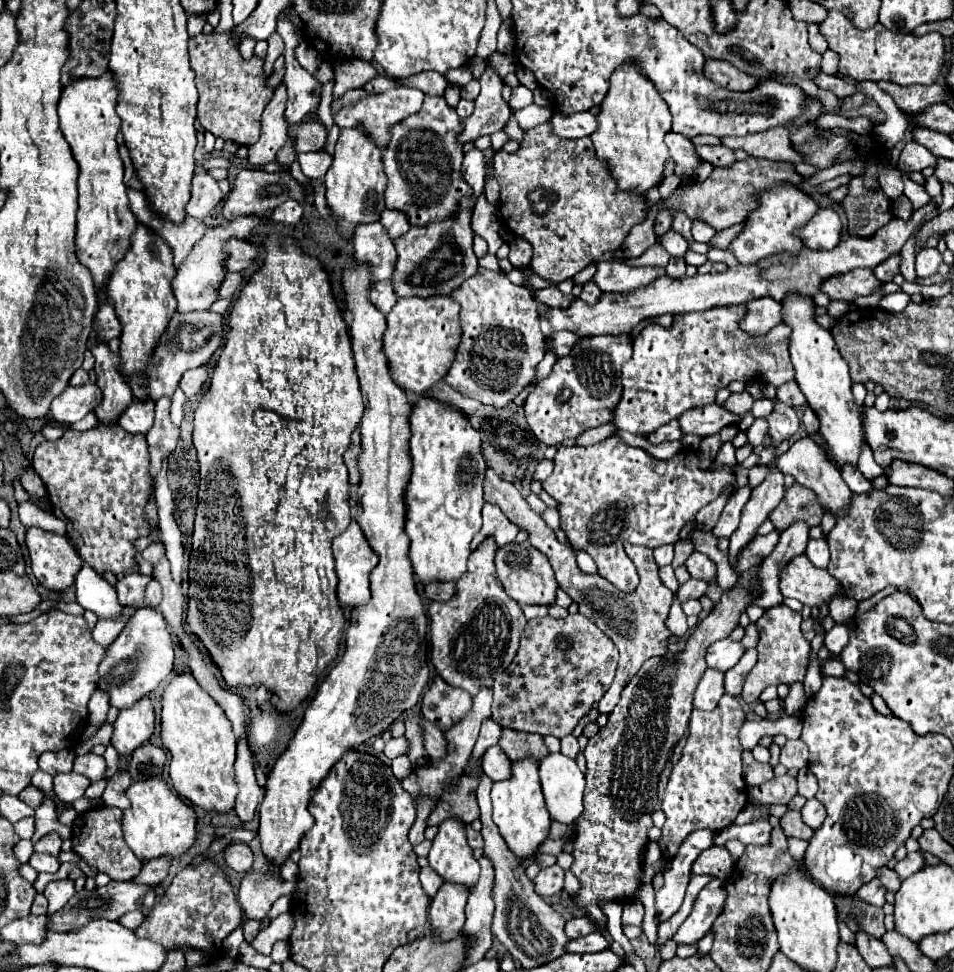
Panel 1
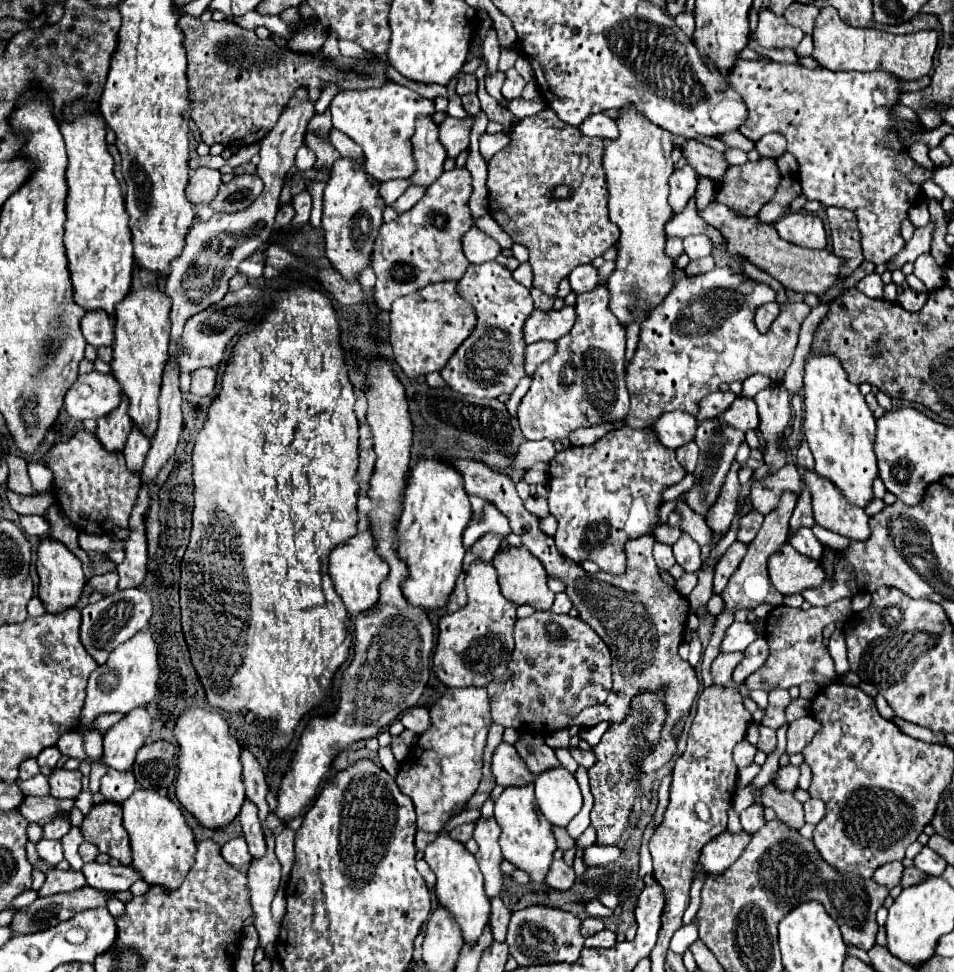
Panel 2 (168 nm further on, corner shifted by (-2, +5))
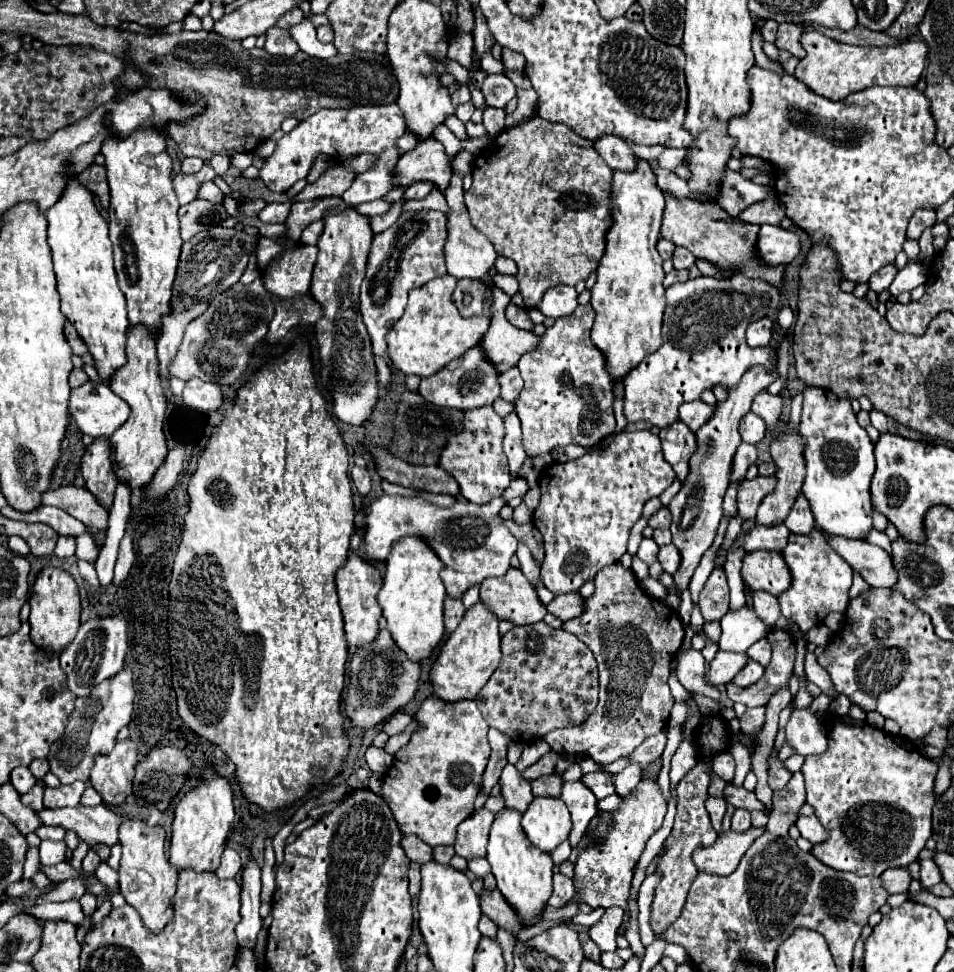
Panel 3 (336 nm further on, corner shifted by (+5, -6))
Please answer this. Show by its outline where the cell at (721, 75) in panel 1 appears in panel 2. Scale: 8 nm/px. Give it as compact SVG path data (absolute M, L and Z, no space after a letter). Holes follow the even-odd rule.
M739 59L735 63L735 69L731 71L731 85L733 89L743 97L743 101L747 103L747 121L737 129L739 133L743 133L747 139L751 141L759 141L763 135L767 133L781 133L787 139L787 151L797 159L799 171L797 171L797 181L801 183L801 193L811 201L819 201L823 205L823 209L827 207L843 207L843 209L851 209L859 221L859 233L861 233L861 249L863 249L863 259L871 261L871 263L887 263L895 253L899 253L905 245L903 237L901 237L901 221L907 217L909 207L913 205L913 201L919 197L921 193L921 185L929 179L933 179L935 169L923 169L919 167L911 157L909 157L909 145L899 137L901 131L911 131L911 133L921 133L923 127L919 123L897 123L893 121L893 109L899 105L899 95L903 93L901 89L901 79L887 73L887 71L871 71L871 73L859 73L859 71L847 71L847 73L835 73L829 69L807 69L803 65L785 65L785 63L775 63L775 61L747 61L747 59Z

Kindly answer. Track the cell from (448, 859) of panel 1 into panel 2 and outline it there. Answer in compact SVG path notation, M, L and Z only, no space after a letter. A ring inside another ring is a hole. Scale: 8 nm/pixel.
M439 835L431 845L427 845L425 861L431 867L431 871L437 875L437 883L435 883L437 903L443 909L447 909L451 917L457 921L463 941L475 945L485 925L489 923L489 899L483 889L483 875L479 873L475 855L471 855L461 843L451 841L451 837Z

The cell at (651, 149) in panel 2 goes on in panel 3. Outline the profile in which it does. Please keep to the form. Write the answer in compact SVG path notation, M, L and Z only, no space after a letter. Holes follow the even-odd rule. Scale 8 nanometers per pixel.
M636 160L636 168L632 172L614 172L612 178L612 226L606 232L606 252L598 266L598 280L592 288L592 308L596 312L596 320L592 326L592 342L606 354L608 360L608 372L614 380L622 378L628 370L636 368L648 354L656 352L662 344L660 328L662 328L662 316L666 308L664 300L664 270L662 270L662 258L656 250L656 244L660 240L660 226L662 226L662 214L664 214L664 192L656 184L656 174L652 172L652 166L648 160Z

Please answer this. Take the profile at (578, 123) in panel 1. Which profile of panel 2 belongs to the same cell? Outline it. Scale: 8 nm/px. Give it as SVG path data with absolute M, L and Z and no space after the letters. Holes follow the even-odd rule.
M599 113L595 117L589 117L583 125L579 125L579 129L583 133L587 133L589 137L601 137L601 139L611 139L611 141L619 137L617 123L603 113Z

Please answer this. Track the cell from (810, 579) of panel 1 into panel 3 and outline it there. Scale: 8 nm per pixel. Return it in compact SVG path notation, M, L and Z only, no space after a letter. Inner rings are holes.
M758 550L744 556L742 578L752 590L764 590L772 596L780 596L792 584L792 574L784 564L782 554Z

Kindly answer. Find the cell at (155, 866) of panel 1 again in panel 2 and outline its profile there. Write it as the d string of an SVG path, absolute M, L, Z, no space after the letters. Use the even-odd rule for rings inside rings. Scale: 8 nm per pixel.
M97 861L93 863L85 863L83 865L83 875L87 879L87 885L93 889L101 889L105 893L119 893L119 891L127 891L137 879L139 875L135 873L135 869L119 865L101 865Z

